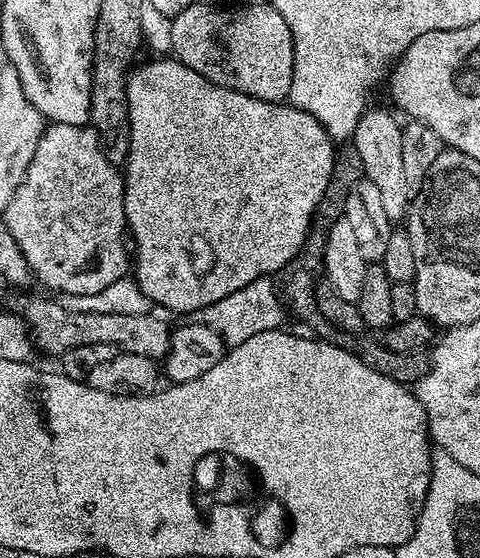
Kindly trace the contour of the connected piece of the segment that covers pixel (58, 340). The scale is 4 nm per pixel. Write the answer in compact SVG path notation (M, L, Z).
M33 304L28 316L33 320L28 324L36 347L44 352L53 348L53 358L64 352L73 352L76 348L97 348L100 344L110 344L110 349L127 354L143 354L143 358L154 362L169 354L170 325L165 325L157 316L148 311L139 314L97 314L75 313L70 310L65 316L61 312L49 312L45 316L45 304Z

